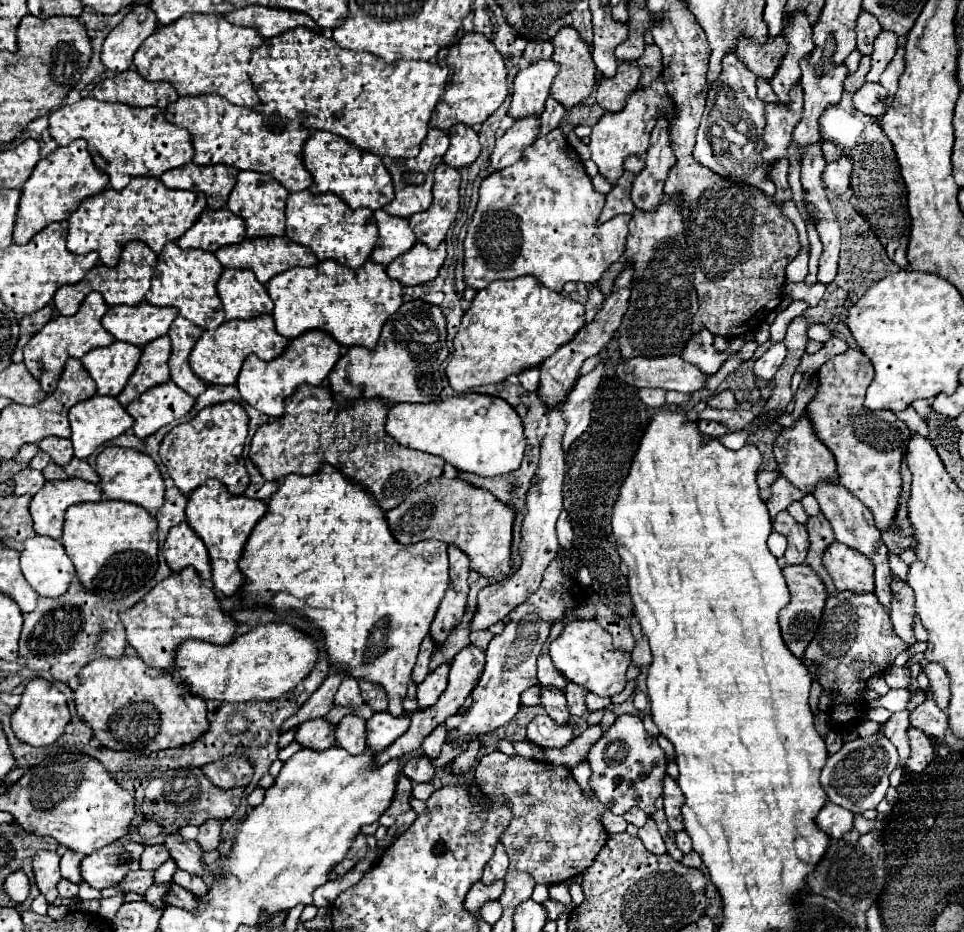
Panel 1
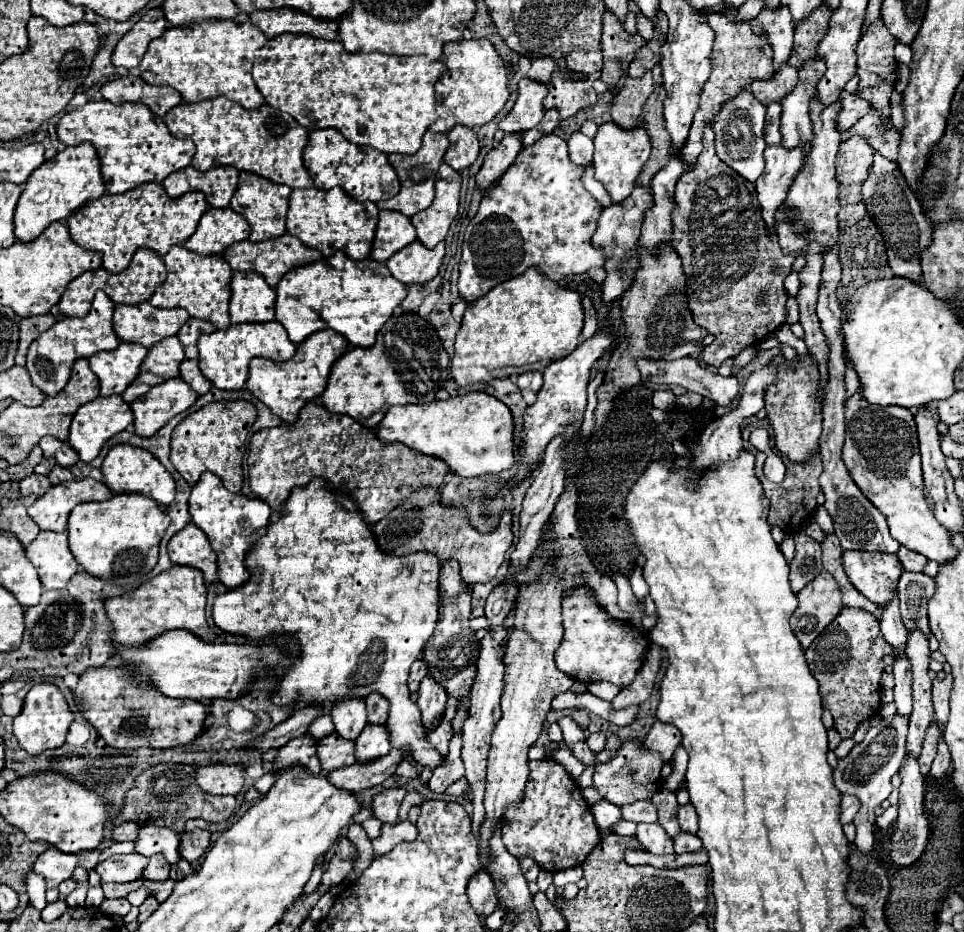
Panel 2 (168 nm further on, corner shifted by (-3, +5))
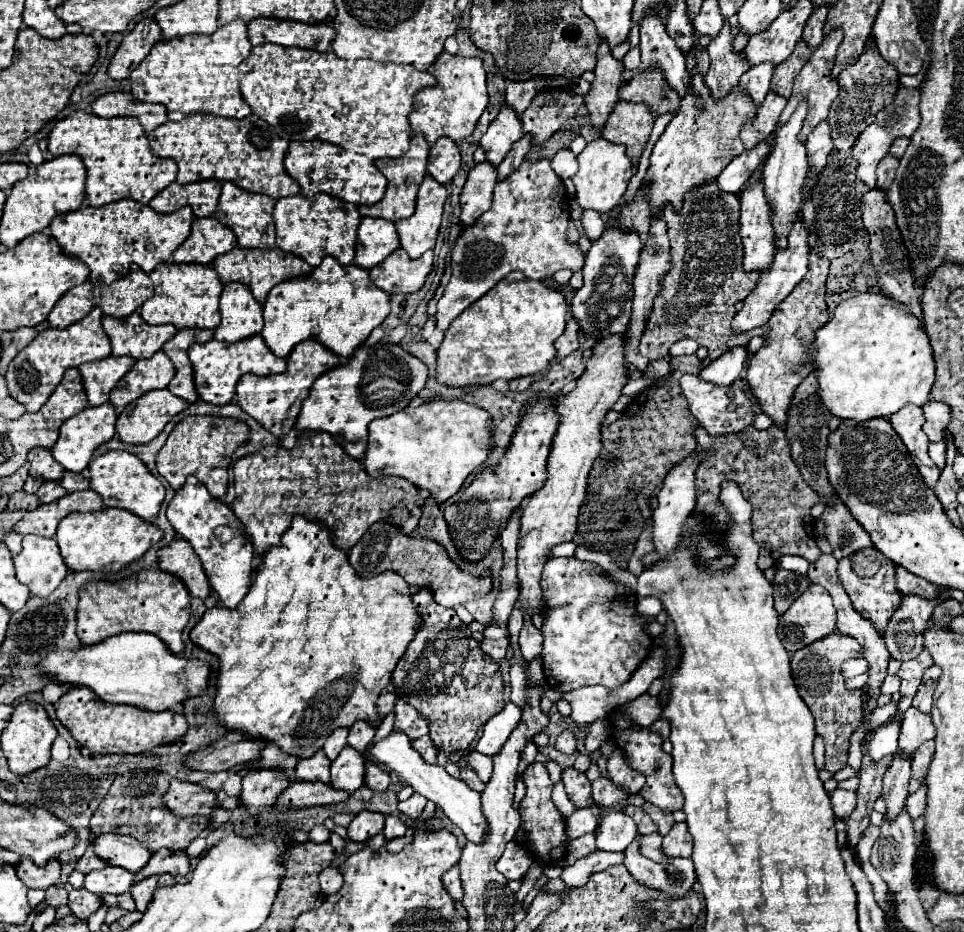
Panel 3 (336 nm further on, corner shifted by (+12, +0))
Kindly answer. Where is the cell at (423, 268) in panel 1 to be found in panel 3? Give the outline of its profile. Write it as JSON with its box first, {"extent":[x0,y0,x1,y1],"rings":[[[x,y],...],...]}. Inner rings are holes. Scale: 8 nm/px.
{"extent":[370,248,432,294],"rings":[[[398,248],[384,262],[380,262],[380,266],[374,266],[370,270],[370,278],[380,290],[386,290],[388,294],[410,294],[424,286],[424,280],[432,270],[432,262],[432,250],[412,260],[408,258],[406,250]]]}

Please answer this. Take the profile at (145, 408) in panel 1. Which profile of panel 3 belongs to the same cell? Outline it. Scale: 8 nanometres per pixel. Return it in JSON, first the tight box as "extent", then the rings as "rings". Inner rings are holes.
{"extent":[116,390,188,444],"rings":[[[152,390],[132,404],[130,416],[128,408],[120,414],[116,434],[126,444],[148,444],[164,430],[172,416],[186,408],[188,402],[176,398],[170,390]]]}

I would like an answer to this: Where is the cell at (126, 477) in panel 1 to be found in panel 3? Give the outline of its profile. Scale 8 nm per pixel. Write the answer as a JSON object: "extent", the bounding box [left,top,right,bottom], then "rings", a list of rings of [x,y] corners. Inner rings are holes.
{"extent":[90,450,164,522],"rings":[[[110,450],[90,462],[90,488],[102,496],[106,508],[124,508],[142,520],[150,522],[156,518],[164,500],[164,484],[148,472],[144,462],[124,450]]]}

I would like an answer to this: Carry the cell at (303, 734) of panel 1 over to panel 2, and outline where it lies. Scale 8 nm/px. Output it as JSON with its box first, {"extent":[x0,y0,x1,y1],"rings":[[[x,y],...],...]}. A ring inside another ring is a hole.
{"extent":[273,733,321,773],"rings":[[[305,733],[303,737],[295,737],[295,741],[289,741],[287,745],[283,745],[283,749],[279,749],[273,769],[285,771],[287,767],[299,763],[305,765],[311,773],[319,773],[321,765],[315,749],[317,749],[317,739],[313,739],[311,735]]]}

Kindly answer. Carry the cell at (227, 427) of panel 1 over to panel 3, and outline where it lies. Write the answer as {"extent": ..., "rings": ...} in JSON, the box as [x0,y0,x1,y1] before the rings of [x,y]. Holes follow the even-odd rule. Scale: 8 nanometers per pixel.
{"extent":[156,416,248,498],"rings":[[[188,416],[176,424],[166,444],[156,456],[156,468],[160,476],[168,480],[168,484],[178,490],[188,476],[196,476],[214,498],[222,498],[228,488],[228,466],[232,454],[238,446],[248,442],[248,426],[236,418],[220,418],[220,416]]]}

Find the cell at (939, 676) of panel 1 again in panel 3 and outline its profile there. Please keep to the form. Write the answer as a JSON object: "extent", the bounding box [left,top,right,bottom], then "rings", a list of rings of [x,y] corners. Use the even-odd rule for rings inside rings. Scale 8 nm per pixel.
{"extent":[898,706,936,758],"rings":[[[912,706],[904,714],[898,752],[904,758],[912,758],[912,754],[918,750],[918,746],[924,744],[926,740],[932,740],[934,734],[936,734],[936,730],[934,730],[932,718]]]}

